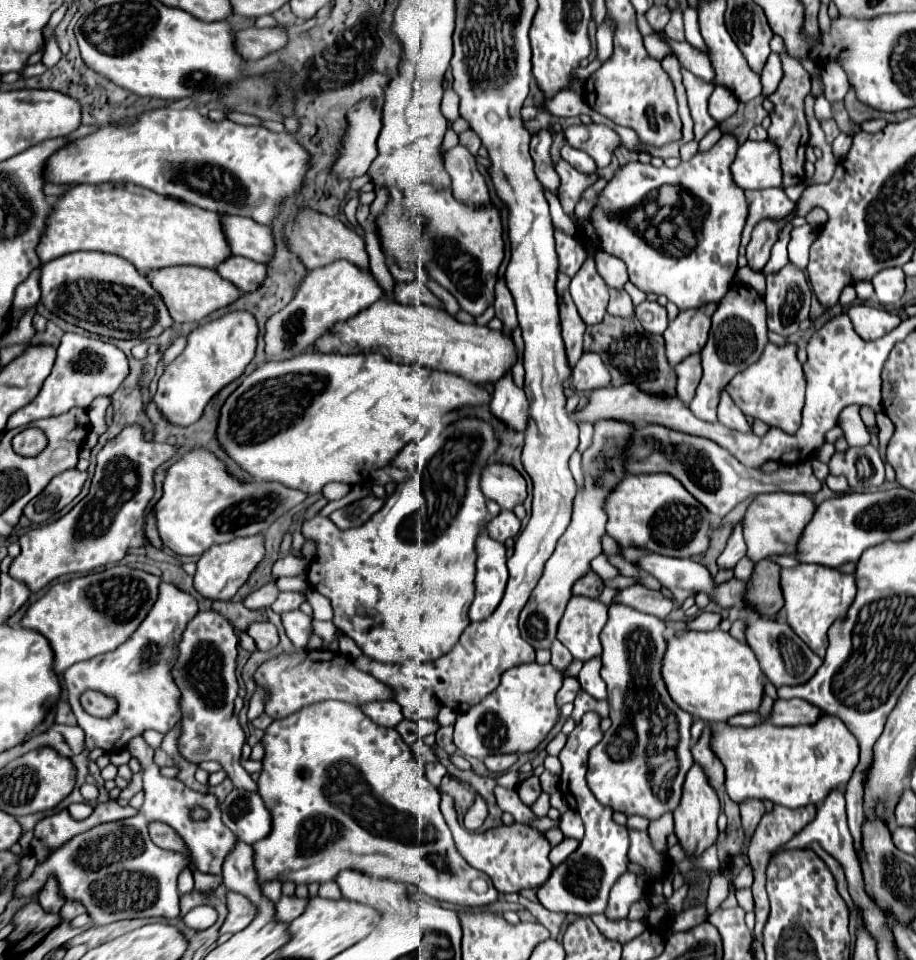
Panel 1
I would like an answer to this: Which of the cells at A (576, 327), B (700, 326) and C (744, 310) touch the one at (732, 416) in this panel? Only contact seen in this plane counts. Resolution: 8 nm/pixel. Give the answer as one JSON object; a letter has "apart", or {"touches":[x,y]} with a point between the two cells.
{"A":"apart","B":"apart","C":{"touches":[718,405]}}

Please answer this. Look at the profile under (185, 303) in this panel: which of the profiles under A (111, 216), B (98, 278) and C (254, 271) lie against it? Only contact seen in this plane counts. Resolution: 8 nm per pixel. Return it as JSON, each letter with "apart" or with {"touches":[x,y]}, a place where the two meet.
{"A":{"touches":[181,264]},"B":{"touches":[161,298]},"C":{"touches":[228,280]}}

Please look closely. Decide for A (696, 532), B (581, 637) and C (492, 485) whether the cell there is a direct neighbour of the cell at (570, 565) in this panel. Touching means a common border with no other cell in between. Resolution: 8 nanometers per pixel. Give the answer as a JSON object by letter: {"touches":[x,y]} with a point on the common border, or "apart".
{"A":{"touches":[605,500]},"B":{"touches":[562,616]},"C":"apart"}

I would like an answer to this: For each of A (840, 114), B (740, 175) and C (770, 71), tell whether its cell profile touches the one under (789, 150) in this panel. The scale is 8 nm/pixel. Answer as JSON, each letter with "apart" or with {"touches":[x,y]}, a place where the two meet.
{"A":"apart","B":{"touches":[779,159]},"C":{"touches":[781,76]}}

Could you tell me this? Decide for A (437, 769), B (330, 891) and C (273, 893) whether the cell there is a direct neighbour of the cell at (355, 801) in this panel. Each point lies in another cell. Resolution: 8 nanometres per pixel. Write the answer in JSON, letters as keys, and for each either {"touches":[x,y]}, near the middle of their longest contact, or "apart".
{"A":{"touches":[428,780]},"B":{"touches":[326,880]},"C":{"touches":[271,879]}}

